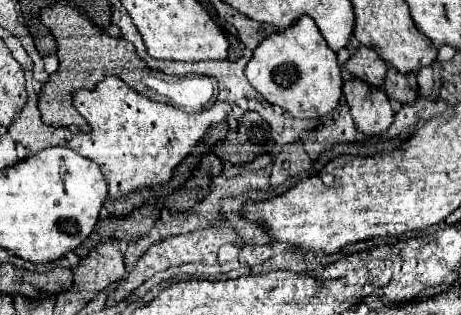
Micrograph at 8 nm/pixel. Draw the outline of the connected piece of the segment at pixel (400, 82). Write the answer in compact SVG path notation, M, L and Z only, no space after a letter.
M388 69L386 81L384 81L384 93L394 99L400 101L404 105L410 105L418 99L418 85L416 85L416 77L412 73L402 75L396 69Z

